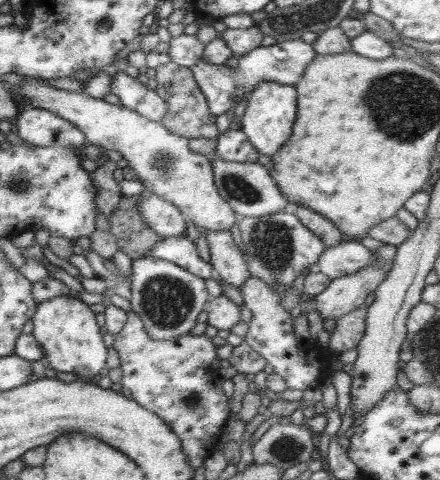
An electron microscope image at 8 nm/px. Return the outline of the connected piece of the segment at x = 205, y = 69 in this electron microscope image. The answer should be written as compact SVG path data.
M303 39L277 41L270 46L259 45L247 54L238 57L236 68L224 64L213 64L202 58L191 70L194 79L205 95L210 113L216 117L225 114L229 108L237 106L243 94L251 94L261 81L271 81L282 85L295 86L303 76L307 65L316 57L315 49Z

